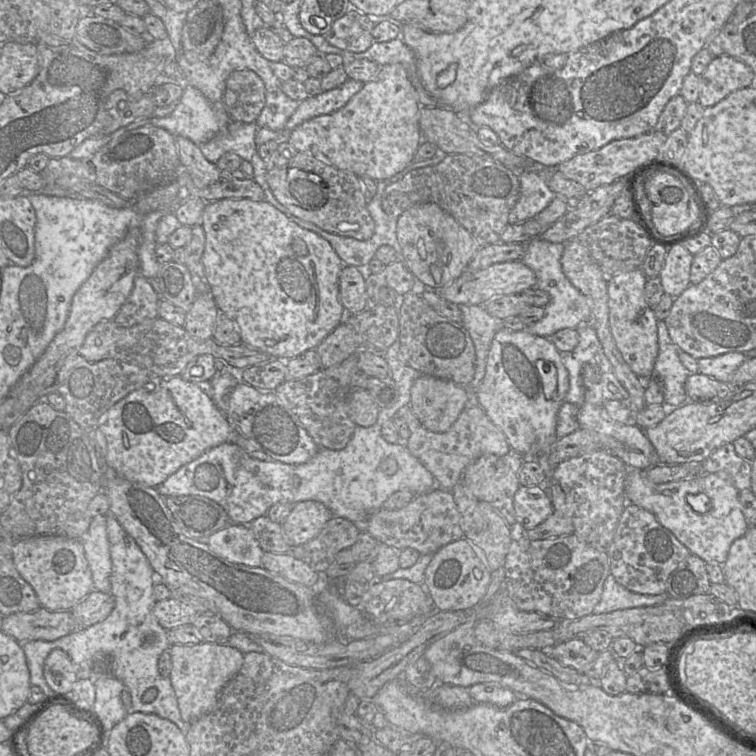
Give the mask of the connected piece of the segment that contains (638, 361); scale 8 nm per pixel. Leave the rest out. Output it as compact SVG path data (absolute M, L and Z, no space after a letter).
M637 268L608 277L607 280L610 331L625 362L644 381L652 377L659 352L658 320L644 293L647 279L643 271Z

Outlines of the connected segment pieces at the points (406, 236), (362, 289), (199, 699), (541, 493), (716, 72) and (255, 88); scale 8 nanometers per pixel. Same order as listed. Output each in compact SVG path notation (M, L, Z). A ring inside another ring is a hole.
M431 202L418 203L407 208L397 218L396 231L402 250L401 260L416 279L434 291L441 290L458 278L479 248L476 240L463 226L441 207Z
M344 265L339 276L339 299L347 314L366 309L366 285L357 267Z
M210 642L173 644L170 646L170 655L171 684L177 697L181 718L189 723L216 708L221 691L244 663L244 653L240 650L228 644Z
M520 486L514 495L514 510L521 531L537 527L554 512L549 495L539 486Z
M715 56L700 76L699 102L711 107L730 93L750 87L755 76L744 62L729 56Z
M233 71L227 78L222 102L232 121L255 122L265 101L264 82L255 72Z

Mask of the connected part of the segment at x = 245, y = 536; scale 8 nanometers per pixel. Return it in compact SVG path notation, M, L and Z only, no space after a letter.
M229 524L207 538L212 551L236 564L261 567L263 549L249 525Z

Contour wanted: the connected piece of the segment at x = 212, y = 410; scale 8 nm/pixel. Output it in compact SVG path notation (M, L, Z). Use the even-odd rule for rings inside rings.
M181 376L151 379L145 388L134 390L115 403L97 426L107 444L105 467L130 482L153 488L157 488L182 466L223 443L236 444L261 461L276 461L264 453L256 442L243 437L197 383L185 381Z

